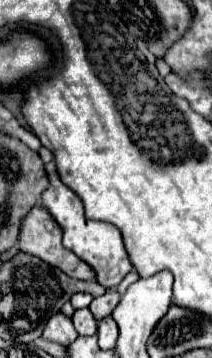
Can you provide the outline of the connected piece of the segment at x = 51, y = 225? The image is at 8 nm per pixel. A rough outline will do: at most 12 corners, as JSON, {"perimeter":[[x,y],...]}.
{"perimeter":[[42,205],[24,217],[18,247],[62,269],[94,279],[62,245],[62,229]]}

